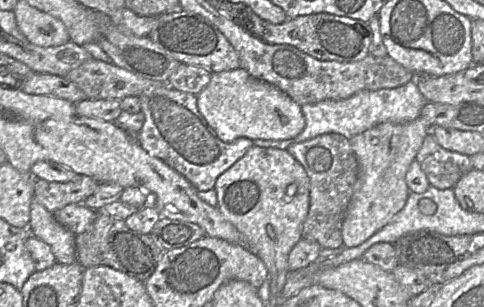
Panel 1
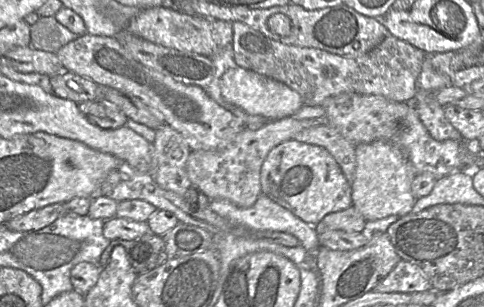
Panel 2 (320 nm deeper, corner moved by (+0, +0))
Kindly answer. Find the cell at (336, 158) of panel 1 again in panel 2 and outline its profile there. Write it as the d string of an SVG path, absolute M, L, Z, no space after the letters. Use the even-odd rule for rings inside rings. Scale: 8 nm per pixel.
M323 123L301 130L293 139L325 148L333 156L347 180L352 183L356 166L355 145L336 129Z

